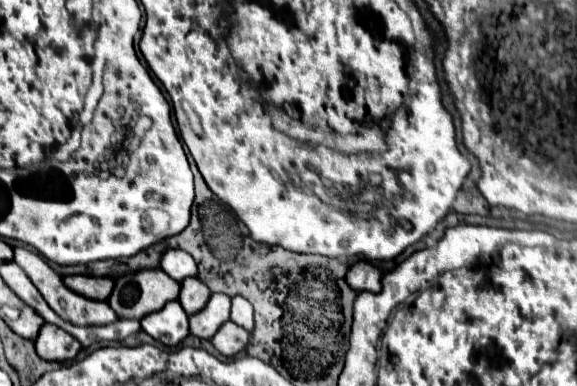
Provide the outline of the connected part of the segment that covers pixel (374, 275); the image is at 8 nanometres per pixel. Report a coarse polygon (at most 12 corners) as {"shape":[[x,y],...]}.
{"shape":[[364,260],[346,272],[356,292],[380,292],[382,272]]}

